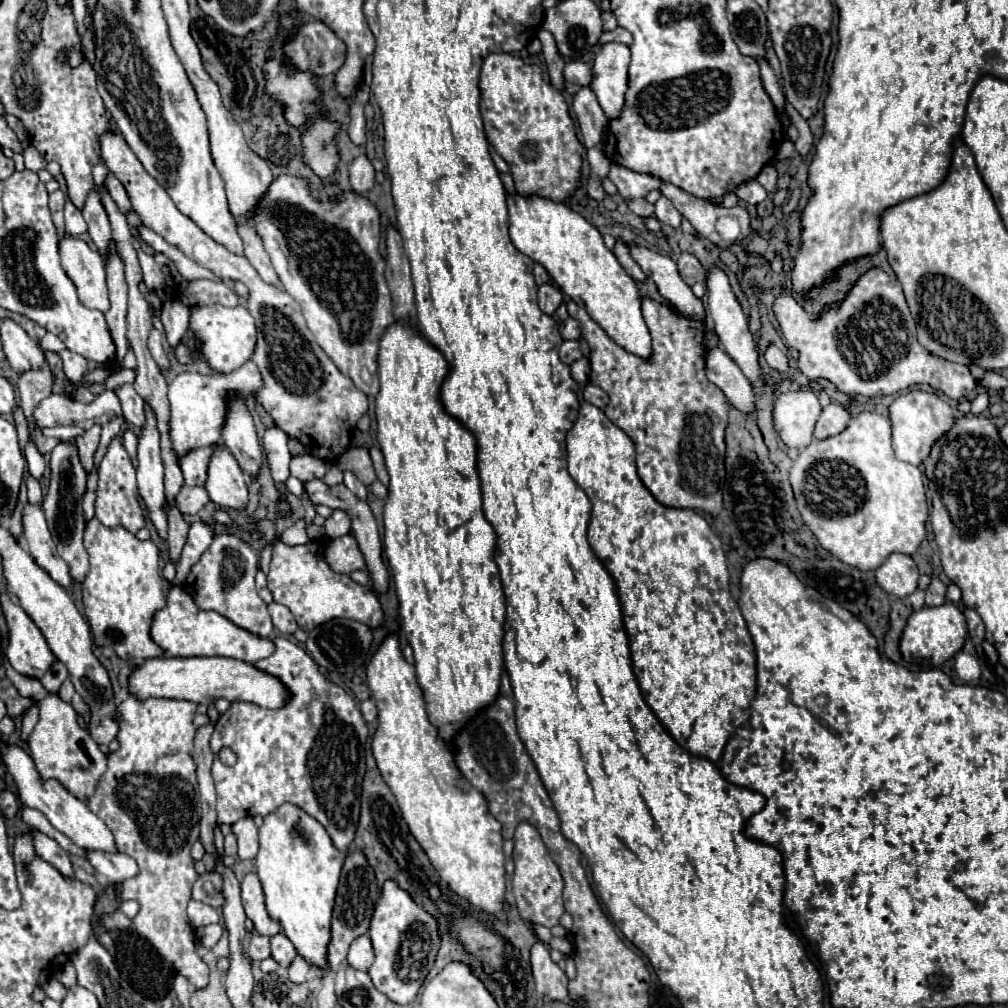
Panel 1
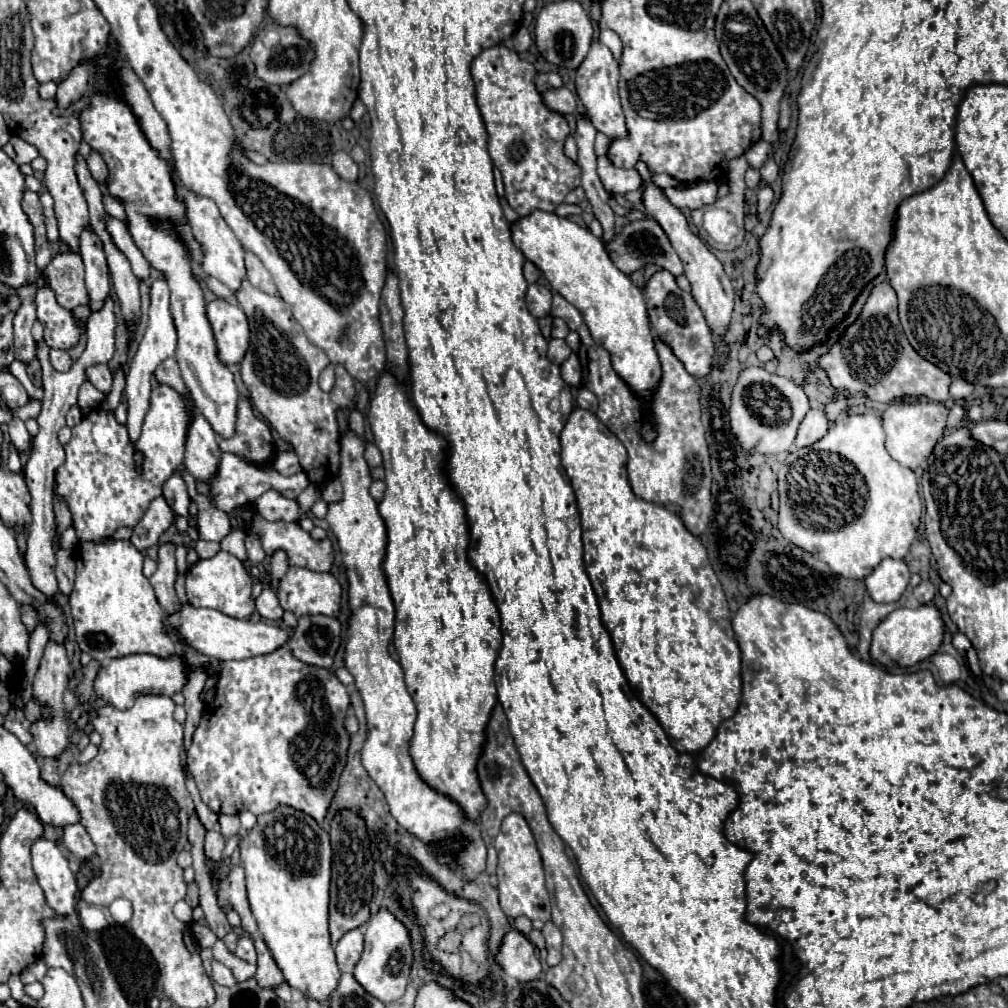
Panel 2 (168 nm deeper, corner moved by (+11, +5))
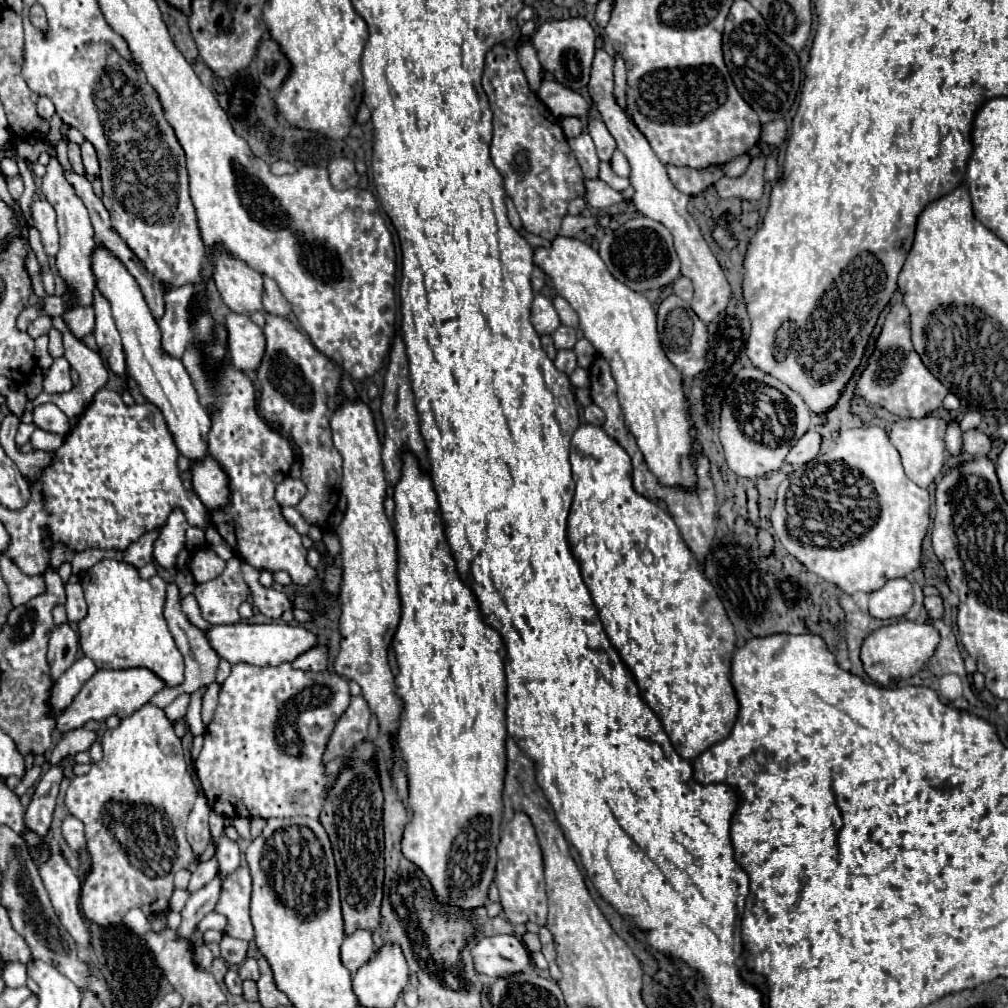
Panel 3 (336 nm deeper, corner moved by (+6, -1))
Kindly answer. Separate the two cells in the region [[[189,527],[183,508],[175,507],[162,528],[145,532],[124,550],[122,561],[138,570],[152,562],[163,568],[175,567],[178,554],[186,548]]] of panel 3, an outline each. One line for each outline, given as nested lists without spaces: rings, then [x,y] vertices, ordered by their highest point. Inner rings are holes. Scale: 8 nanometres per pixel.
[[[183,508],[172,509],[154,543],[154,562],[163,568],[175,567],[178,554],[186,548],[186,532],[189,527]]]
[[[161,528],[147,531],[137,541],[131,543],[127,549],[124,550],[123,560],[136,569],[141,569],[147,563],[154,562],[153,550],[154,543],[159,538]]]

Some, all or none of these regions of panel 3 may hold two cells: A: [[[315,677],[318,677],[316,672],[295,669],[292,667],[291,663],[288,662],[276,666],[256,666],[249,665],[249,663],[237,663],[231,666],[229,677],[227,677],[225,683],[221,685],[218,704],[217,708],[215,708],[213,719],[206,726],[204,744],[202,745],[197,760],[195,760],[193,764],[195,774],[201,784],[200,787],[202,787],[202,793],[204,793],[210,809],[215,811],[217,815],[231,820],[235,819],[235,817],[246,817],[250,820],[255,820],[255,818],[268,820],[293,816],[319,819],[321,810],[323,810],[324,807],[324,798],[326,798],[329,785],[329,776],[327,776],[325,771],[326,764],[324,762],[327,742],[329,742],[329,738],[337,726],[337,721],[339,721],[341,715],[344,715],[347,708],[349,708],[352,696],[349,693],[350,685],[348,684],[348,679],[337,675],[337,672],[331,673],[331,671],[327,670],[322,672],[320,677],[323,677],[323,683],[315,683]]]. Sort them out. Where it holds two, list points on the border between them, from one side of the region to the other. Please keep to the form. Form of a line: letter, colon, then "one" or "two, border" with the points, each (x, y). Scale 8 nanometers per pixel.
A: one

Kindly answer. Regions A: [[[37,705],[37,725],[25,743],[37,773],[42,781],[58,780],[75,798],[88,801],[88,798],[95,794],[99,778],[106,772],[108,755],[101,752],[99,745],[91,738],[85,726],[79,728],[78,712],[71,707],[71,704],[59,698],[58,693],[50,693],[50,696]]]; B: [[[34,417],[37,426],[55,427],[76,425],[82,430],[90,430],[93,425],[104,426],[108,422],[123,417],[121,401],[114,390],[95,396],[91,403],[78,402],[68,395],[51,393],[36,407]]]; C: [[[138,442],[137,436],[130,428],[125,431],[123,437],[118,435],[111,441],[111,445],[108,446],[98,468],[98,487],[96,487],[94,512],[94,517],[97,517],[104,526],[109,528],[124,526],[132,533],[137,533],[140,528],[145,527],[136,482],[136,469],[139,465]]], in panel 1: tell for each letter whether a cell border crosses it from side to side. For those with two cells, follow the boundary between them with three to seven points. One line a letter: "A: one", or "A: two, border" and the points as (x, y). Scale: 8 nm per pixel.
A: one
B: one
C: two, border (122, 437), (123, 447), (135, 469)

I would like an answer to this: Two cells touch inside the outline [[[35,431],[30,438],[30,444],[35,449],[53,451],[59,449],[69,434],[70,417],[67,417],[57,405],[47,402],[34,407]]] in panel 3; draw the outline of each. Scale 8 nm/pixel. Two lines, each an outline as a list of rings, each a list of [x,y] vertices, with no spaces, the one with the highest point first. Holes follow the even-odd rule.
[[[47,402],[34,407],[36,428],[66,436],[70,430],[70,417],[67,417],[57,405]]]
[[[36,428],[30,438],[30,444],[35,449],[42,449],[44,451],[53,451],[59,449],[65,441],[65,436],[58,433],[51,433],[43,429]]]

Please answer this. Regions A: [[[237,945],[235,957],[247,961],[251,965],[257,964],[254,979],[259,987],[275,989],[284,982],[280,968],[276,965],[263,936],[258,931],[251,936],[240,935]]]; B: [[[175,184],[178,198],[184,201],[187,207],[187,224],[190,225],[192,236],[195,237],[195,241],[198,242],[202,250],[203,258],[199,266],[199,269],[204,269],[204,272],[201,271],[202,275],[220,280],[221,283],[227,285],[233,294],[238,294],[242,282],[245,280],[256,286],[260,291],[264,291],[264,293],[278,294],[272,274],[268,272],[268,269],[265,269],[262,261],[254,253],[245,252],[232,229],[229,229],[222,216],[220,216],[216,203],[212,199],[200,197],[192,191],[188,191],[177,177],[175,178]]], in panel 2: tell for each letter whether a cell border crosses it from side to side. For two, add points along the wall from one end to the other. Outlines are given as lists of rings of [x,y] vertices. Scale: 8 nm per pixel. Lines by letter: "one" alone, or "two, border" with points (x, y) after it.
A: two, border (251, 936), (255, 950), (257, 963)
B: two, border (245, 252), (244, 265), (247, 279)

